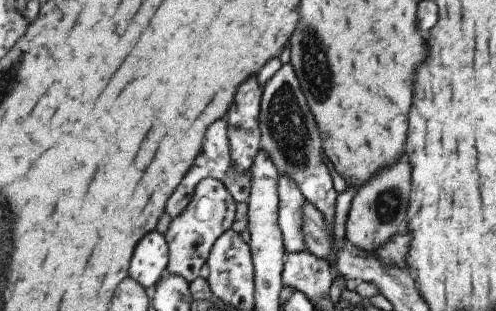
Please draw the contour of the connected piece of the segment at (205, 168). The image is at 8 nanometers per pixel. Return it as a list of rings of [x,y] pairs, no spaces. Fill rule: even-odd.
[[[218,121],[214,123],[214,127],[210,127],[208,135],[206,135],[206,147],[204,147],[204,153],[198,155],[196,159],[196,165],[192,171],[188,171],[186,179],[182,181],[182,187],[178,187],[178,191],[174,191],[174,195],[170,197],[168,205],[166,205],[166,211],[177,218],[189,206],[191,199],[194,197],[198,184],[206,178],[218,178],[222,180],[226,187],[233,193],[234,199],[239,202],[248,202],[251,194],[252,187],[252,172],[251,169],[248,173],[239,174],[236,168],[233,166],[231,156],[231,143],[230,134],[228,133],[228,123],[226,121]]]

